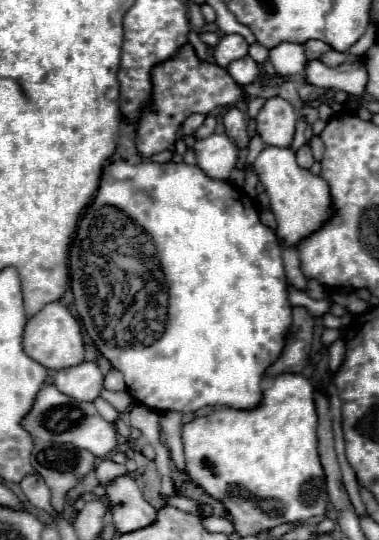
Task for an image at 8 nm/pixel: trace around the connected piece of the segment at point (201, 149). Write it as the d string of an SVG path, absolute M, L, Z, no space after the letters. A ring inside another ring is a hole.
M212 134L194 144L198 168L216 180L228 180L238 160L238 146L226 134Z

